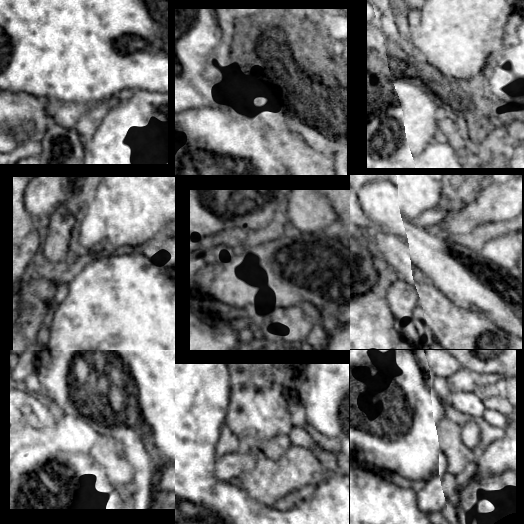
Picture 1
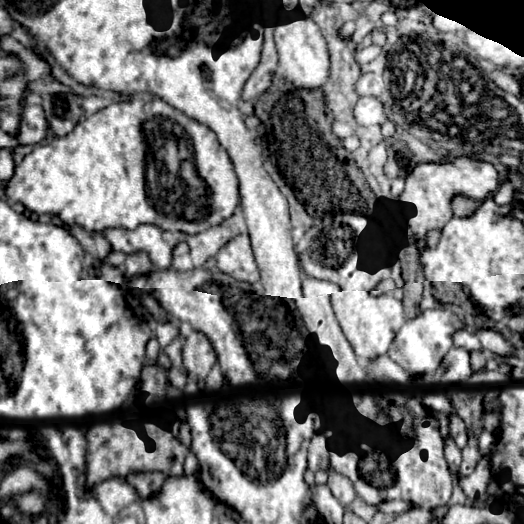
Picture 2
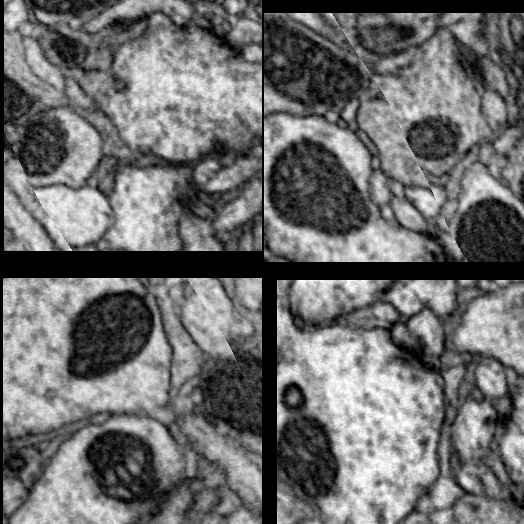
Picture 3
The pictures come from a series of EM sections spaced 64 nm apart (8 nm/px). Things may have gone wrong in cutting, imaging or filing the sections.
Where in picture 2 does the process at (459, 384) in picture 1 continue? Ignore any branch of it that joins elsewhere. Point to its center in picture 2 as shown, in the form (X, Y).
(343, 489)

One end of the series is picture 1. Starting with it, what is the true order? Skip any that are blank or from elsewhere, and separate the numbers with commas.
1, 2, 3

